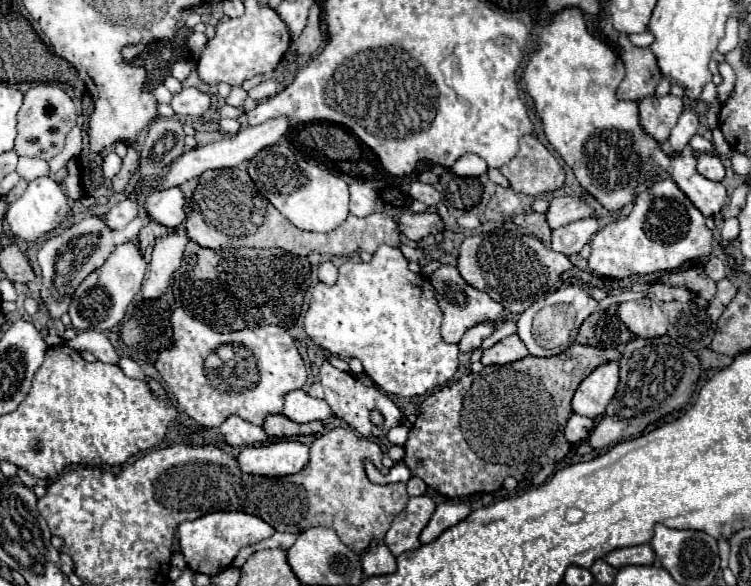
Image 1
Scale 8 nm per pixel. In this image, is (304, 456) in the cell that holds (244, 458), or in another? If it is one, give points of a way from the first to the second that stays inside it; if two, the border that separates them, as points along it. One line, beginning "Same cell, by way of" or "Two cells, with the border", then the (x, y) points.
Same cell, by way of (252, 455)

